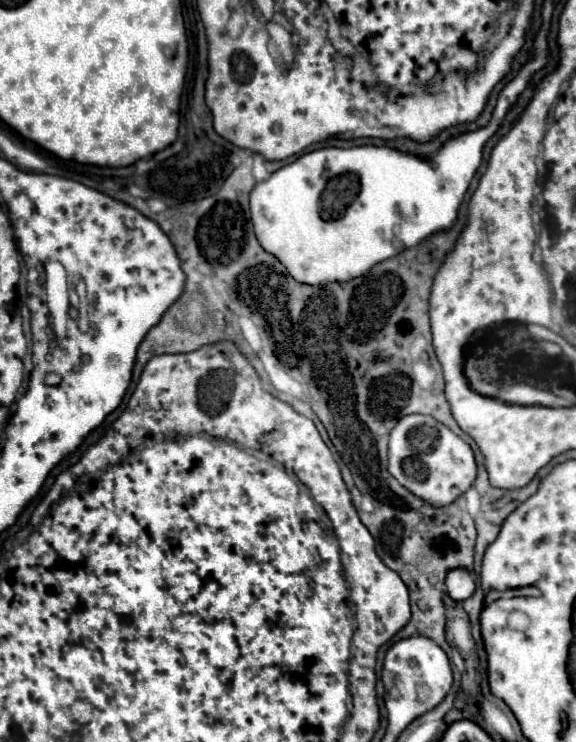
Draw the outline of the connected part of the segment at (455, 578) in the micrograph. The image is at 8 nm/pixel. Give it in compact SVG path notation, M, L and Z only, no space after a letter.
M452 569L446 577L446 589L454 601L464 601L474 593L474 581L468 571Z

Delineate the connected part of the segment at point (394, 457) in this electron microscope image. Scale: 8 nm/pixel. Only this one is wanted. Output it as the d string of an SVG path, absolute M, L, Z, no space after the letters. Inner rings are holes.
M406 415L390 433L388 471L414 495L436 503L452 503L476 479L476 461L470 445L430 415Z

